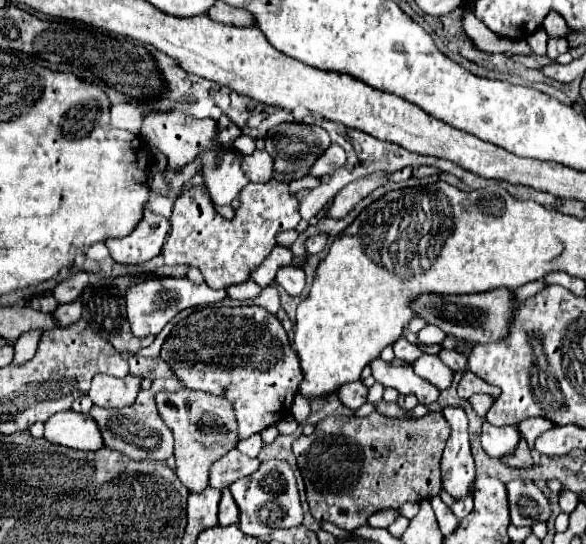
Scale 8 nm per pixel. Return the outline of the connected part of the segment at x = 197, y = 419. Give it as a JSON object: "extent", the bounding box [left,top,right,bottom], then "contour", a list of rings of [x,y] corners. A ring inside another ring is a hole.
{"extent":[156,388,236,492],"contour":[[[188,388],[174,394],[160,392],[156,404],[162,420],[174,432],[176,476],[190,492],[202,492],[208,486],[210,464],[236,446],[236,418],[232,404],[226,398]]]}

